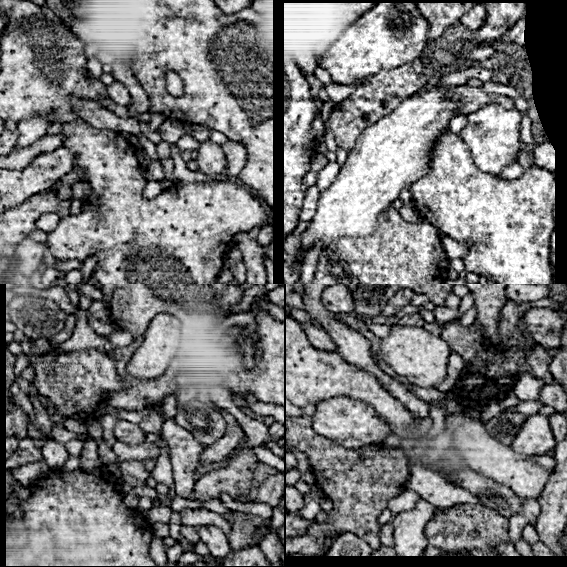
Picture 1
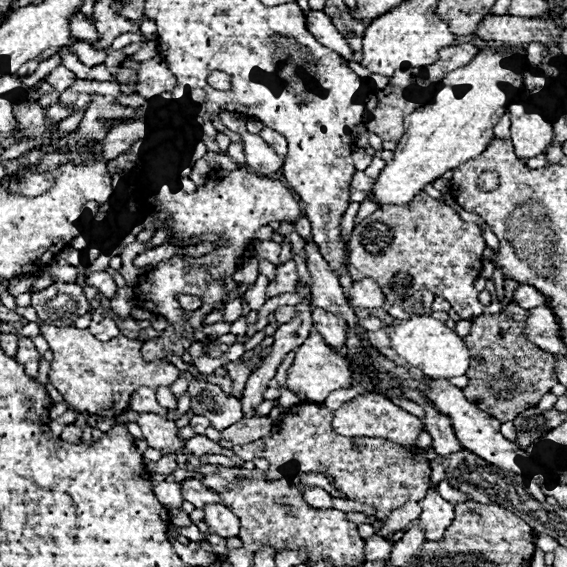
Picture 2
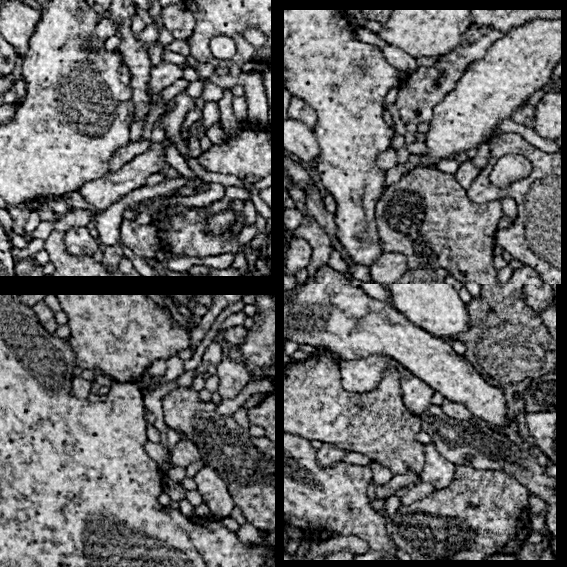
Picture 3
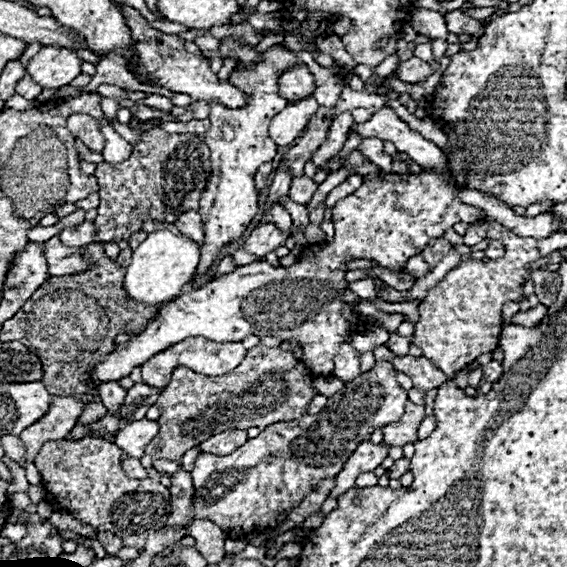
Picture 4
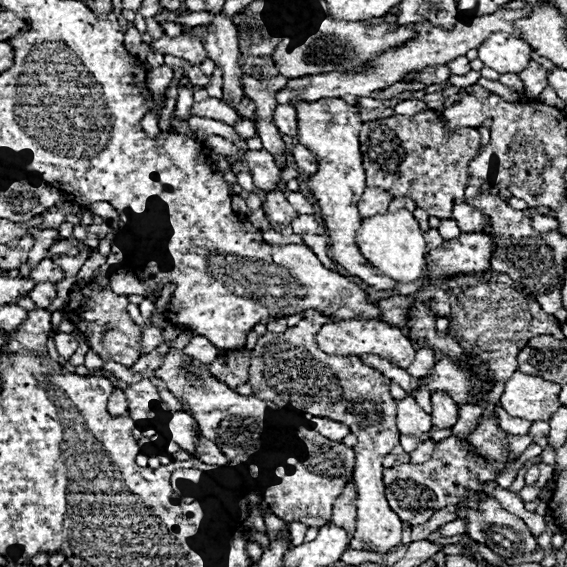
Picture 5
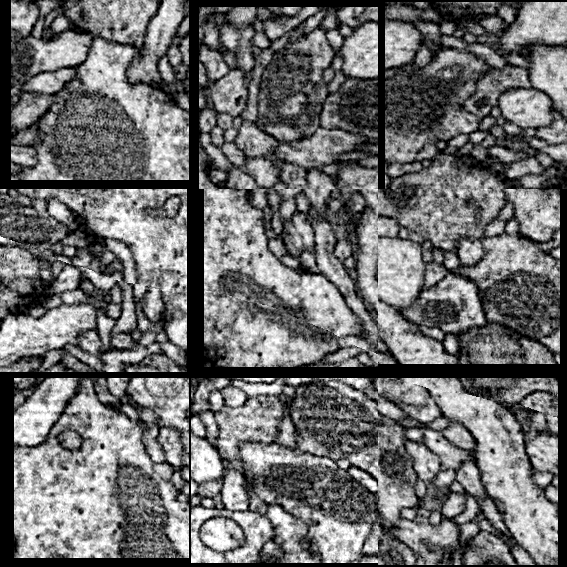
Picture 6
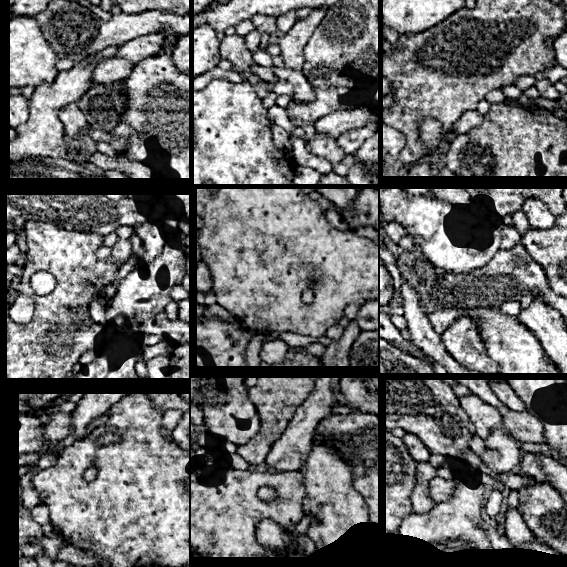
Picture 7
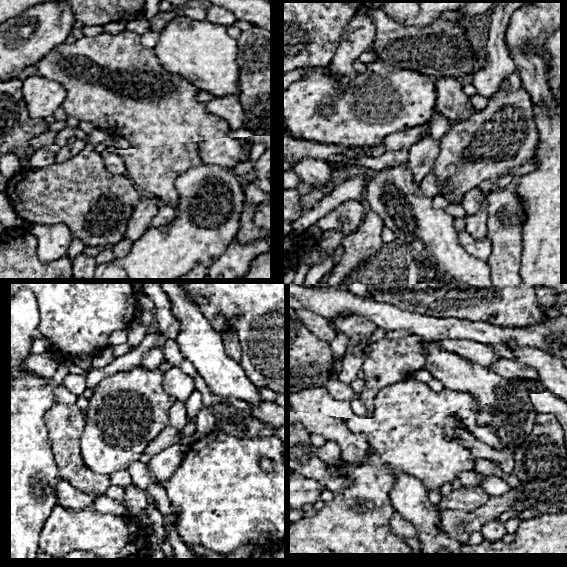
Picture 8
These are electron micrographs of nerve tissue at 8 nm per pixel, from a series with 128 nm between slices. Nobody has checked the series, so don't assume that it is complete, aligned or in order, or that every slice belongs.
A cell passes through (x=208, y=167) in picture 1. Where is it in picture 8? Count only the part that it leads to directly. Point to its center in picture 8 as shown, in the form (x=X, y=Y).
(x=207, y=217)

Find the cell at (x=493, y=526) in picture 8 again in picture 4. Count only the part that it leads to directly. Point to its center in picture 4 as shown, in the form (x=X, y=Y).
(x=547, y=285)

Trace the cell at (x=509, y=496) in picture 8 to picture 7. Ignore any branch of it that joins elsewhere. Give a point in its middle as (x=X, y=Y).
(x=153, y=234)

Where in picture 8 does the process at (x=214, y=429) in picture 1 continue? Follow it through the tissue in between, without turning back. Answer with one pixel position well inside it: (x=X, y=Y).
(x=74, y=383)

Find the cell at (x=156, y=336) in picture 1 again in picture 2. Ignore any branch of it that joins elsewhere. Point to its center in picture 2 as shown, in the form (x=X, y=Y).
(x=190, y=304)

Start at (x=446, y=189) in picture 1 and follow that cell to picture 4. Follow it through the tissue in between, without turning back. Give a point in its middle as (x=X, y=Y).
(x=33, y=156)

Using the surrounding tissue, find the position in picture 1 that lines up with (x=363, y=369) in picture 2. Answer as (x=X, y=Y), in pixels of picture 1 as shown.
(x=341, y=370)

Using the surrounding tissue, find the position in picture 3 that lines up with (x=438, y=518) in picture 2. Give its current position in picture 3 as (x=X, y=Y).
(x=437, y=481)

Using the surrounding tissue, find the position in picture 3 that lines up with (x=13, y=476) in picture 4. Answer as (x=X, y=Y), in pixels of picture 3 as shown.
(x=549, y=507)

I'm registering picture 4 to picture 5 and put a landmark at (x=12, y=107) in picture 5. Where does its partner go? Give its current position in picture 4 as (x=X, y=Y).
(x=551, y=132)

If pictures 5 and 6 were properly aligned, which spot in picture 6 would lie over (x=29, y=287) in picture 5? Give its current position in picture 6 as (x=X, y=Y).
(x=64, y=327)

